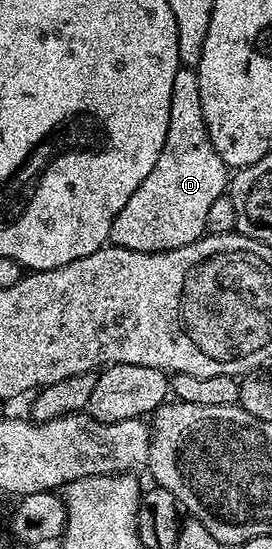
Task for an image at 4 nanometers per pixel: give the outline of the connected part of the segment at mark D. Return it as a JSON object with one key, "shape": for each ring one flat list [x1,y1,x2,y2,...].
{"shape":[[182,67,177,70,175,83,171,83,171,119,163,151,159,151,151,175,139,183,135,195,127,199,127,207,113,220,109,241,140,253,166,253,190,245,206,232,211,205,226,189,227,167,215,151,205,126,197,70]]}

